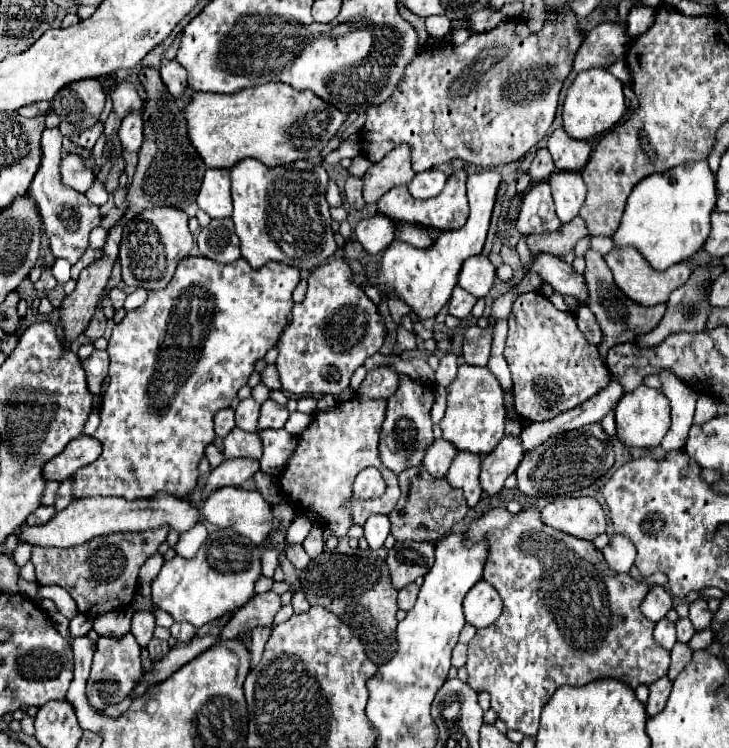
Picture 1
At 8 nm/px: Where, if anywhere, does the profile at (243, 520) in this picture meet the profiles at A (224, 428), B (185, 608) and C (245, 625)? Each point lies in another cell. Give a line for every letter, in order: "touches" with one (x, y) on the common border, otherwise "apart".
A: apart
B: touches (237, 533)
C: apart

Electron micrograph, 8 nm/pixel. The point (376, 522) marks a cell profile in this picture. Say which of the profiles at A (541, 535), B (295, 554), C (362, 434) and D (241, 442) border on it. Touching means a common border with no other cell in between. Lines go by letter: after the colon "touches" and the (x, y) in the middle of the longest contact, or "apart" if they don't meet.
A: apart
B: apart
C: touches (373, 514)
D: apart

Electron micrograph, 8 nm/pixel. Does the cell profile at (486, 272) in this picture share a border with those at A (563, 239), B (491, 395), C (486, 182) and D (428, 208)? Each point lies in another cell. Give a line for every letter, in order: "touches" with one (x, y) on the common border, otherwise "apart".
A: apart
B: apart
C: touches (462, 265)
D: apart

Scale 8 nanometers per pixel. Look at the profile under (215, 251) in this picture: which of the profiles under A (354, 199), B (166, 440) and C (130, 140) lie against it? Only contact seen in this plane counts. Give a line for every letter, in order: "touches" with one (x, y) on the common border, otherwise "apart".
A: apart
B: touches (218, 261)
C: apart

